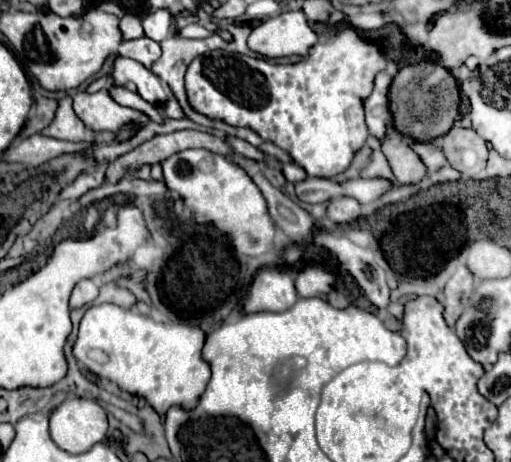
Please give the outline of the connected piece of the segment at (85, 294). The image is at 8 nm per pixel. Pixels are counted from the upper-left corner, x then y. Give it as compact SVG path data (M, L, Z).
M86 278L86 280L80 280L76 284L76 288L72 290L72 296L70 296L70 308L82 308L84 304L92 302L94 298L98 296L98 286Z

